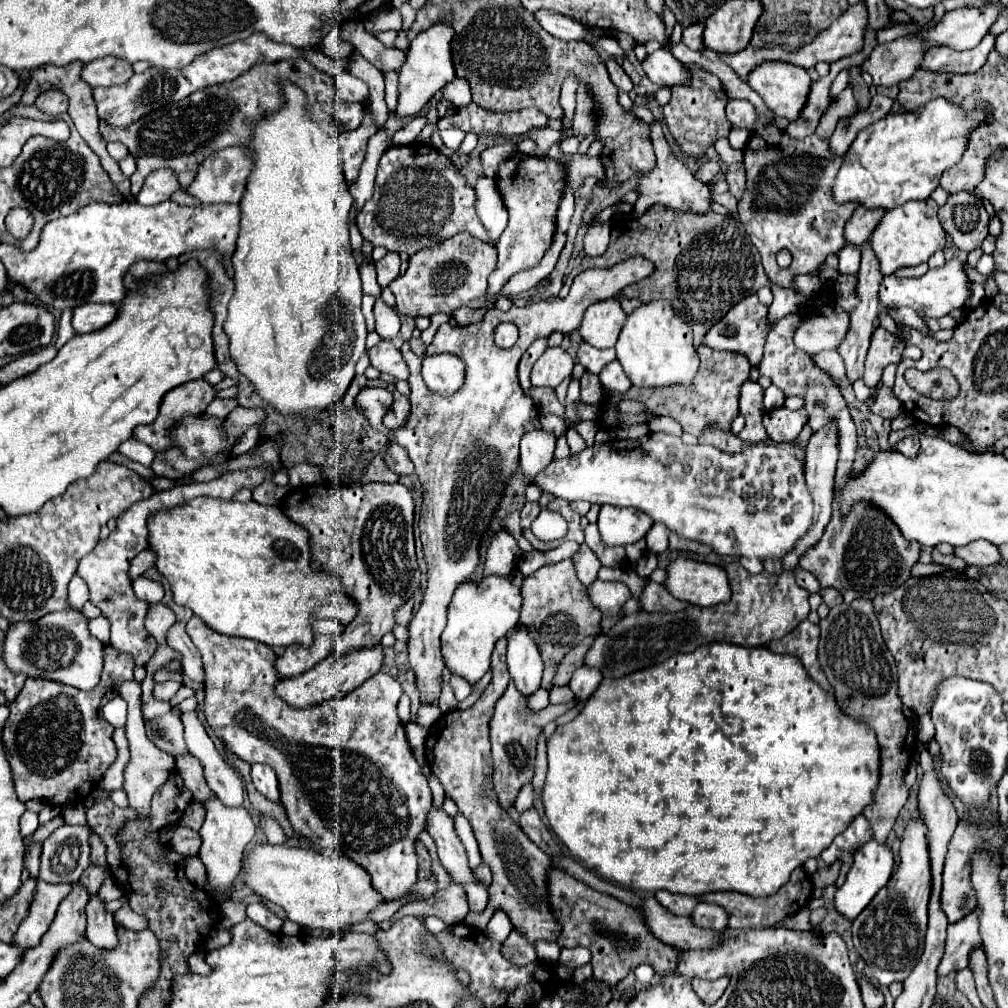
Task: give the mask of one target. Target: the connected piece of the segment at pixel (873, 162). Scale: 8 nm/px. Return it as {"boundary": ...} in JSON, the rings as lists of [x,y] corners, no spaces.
{"boundary":[[[945,98],[931,100],[917,112],[893,112],[863,128],[843,158],[843,166],[833,182],[837,204],[857,202],[869,210],[895,208],[909,200],[927,200],[939,186],[945,168],[955,166],[967,146],[967,132],[983,124],[989,112],[975,110],[969,116]]]}

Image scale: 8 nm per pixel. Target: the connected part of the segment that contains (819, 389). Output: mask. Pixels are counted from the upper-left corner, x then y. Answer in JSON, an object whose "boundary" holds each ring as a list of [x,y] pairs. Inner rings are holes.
{"boundary":[[[789,314],[771,326],[759,372],[763,376],[767,376],[775,386],[779,386],[785,396],[801,396],[805,400],[803,408],[809,414],[809,426],[813,432],[817,432],[819,428],[823,428],[825,424],[831,424],[831,422],[835,422],[839,426],[839,462],[837,462],[837,476],[835,476],[835,488],[839,490],[839,486],[847,484],[847,480],[851,478],[851,466],[853,466],[855,448],[857,448],[855,424],[851,420],[851,414],[847,410],[847,404],[845,404],[839,388],[831,382],[831,378],[823,370],[819,370],[811,362],[807,352],[799,352],[799,348],[795,348],[795,344],[793,344],[793,332],[803,318],[805,316]]]}

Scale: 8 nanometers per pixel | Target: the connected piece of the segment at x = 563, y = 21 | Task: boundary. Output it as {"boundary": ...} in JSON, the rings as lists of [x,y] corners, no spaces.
{"boundary":[[[539,10],[539,12],[533,12],[533,16],[541,24],[543,30],[547,30],[551,36],[567,40],[567,42],[569,40],[583,40],[589,34],[589,30],[583,24],[579,24],[577,20],[563,16],[559,12]]]}

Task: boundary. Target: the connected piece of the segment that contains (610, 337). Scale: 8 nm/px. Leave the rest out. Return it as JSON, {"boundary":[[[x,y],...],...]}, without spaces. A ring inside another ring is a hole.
{"boundary":[[[609,298],[595,302],[587,308],[583,322],[579,326],[579,334],[583,342],[589,342],[595,348],[611,348],[623,328],[625,312],[621,310],[619,300]]]}

